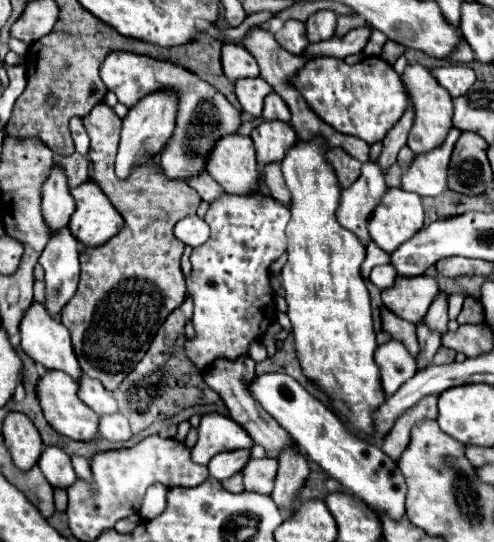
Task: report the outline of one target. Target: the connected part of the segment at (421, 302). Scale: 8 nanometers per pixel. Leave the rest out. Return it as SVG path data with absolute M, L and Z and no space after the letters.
M398 276L392 288L382 290L382 302L388 310L392 310L402 320L418 324L428 312L428 306L432 304L438 292L440 290L434 278Z

